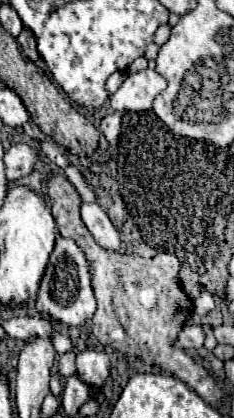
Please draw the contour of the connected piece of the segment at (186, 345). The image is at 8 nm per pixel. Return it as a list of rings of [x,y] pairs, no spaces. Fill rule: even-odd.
[[[193,324],[193,326],[185,326],[185,328],[177,334],[175,346],[177,346],[177,348],[183,348],[183,350],[191,350],[191,348],[199,350],[199,348],[203,346],[203,340],[205,340],[205,334],[203,334],[201,326],[199,326],[199,324]]]

